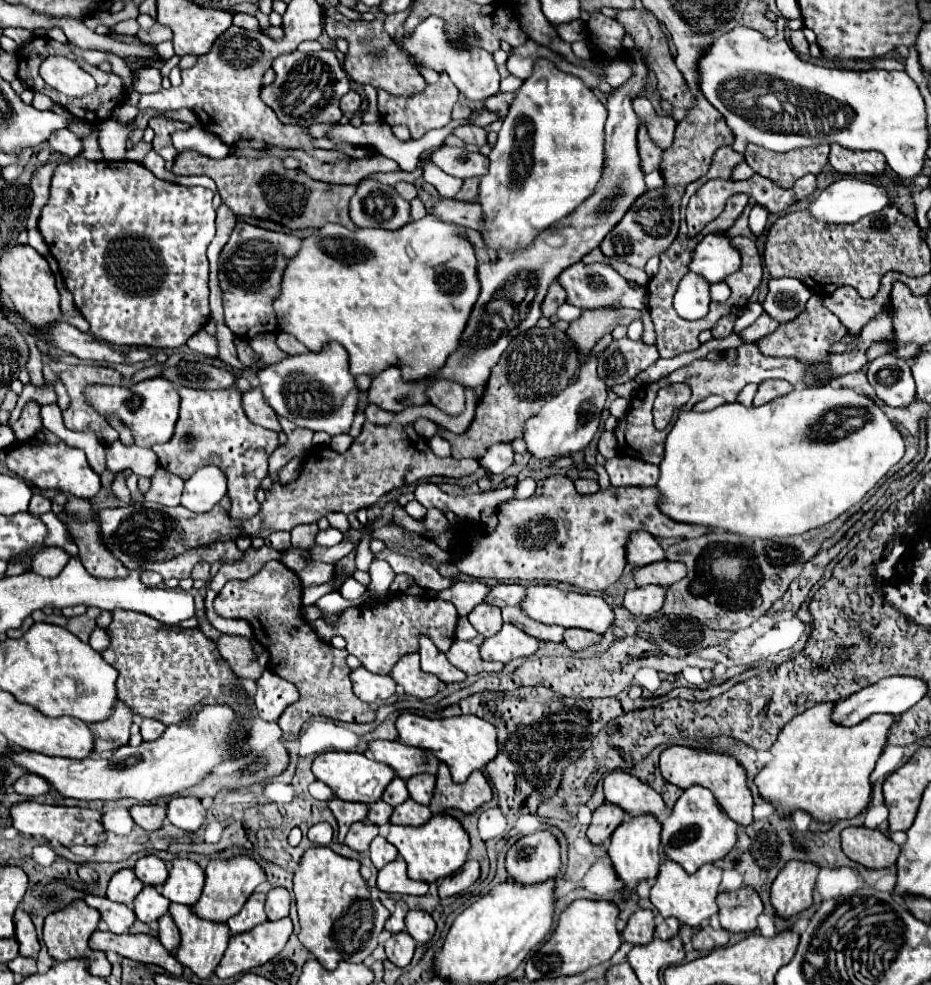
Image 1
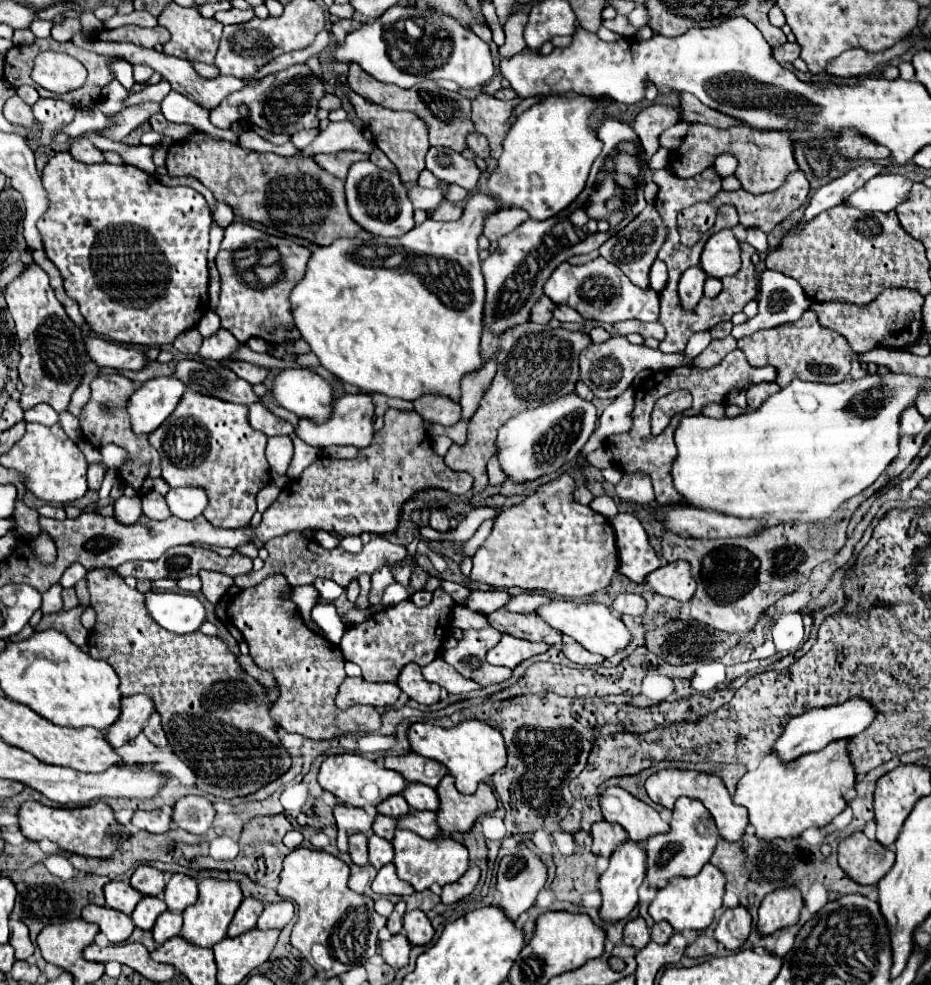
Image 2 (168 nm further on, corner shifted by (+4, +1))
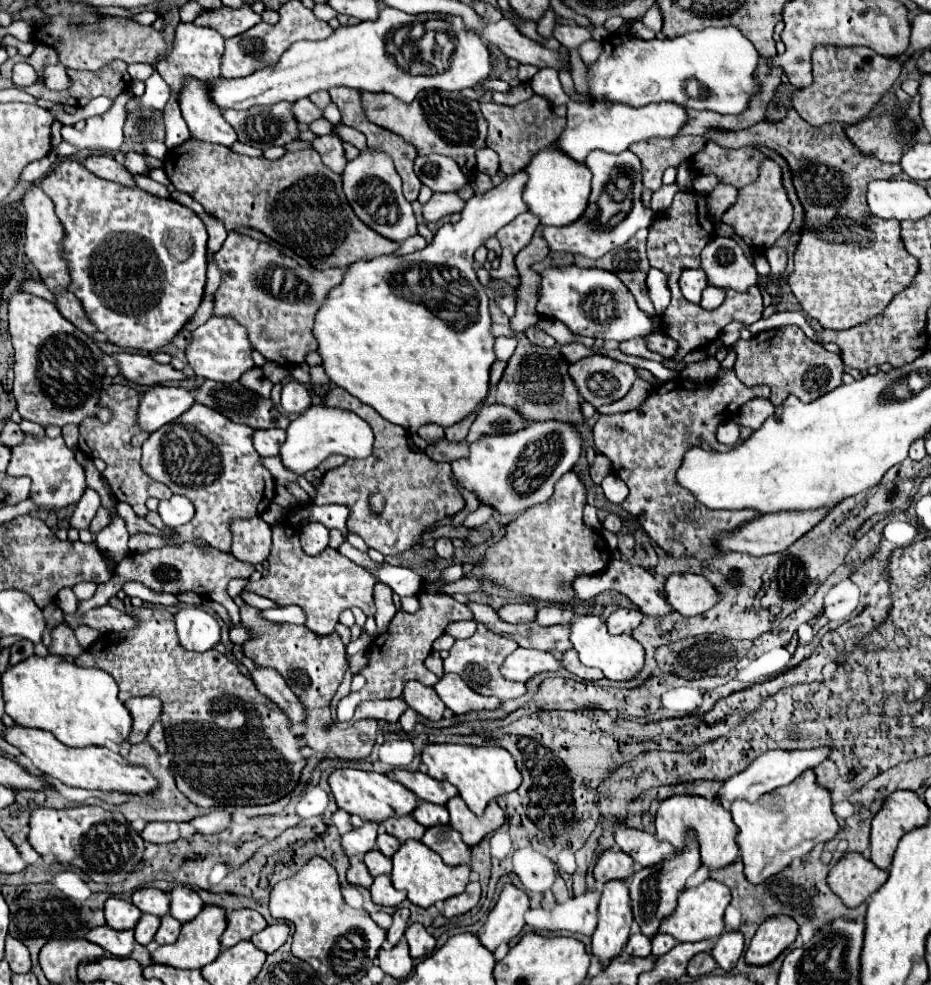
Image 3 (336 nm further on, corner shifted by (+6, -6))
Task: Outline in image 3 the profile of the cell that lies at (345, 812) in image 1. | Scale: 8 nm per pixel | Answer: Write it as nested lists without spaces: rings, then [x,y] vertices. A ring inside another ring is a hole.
[[[365,822],[361,828],[353,828],[341,836],[341,846],[345,854],[357,856],[365,854],[375,848],[375,838],[377,838],[377,824],[375,822]]]

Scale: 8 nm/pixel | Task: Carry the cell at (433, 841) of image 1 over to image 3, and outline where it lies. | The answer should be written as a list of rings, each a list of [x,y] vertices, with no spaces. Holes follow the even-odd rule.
[[[407,840],[401,844],[401,848],[395,852],[393,856],[393,872],[391,872],[391,880],[393,886],[397,890],[405,890],[407,898],[421,906],[433,906],[439,900],[447,900],[459,892],[465,890],[465,886],[469,884],[469,866],[447,866],[439,854],[435,854],[431,848],[427,848],[425,844],[421,844],[419,840]]]

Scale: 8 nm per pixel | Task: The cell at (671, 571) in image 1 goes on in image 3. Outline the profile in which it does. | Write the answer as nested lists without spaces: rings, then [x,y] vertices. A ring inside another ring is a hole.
[[[671,574],[665,580],[665,596],[673,610],[683,616],[697,616],[717,602],[711,582],[699,574]]]

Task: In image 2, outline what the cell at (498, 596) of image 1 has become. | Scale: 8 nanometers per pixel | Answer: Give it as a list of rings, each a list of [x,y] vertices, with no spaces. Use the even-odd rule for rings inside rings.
[[[521,593],[521,595],[511,595],[507,609],[513,613],[535,613],[541,605],[547,605],[549,601],[551,601],[551,597],[547,597],[547,595]]]

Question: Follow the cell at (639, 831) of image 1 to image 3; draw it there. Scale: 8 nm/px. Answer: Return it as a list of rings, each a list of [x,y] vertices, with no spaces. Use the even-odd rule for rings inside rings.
[[[611,880],[605,884],[599,900],[599,922],[593,932],[593,954],[607,966],[627,944],[633,922],[631,896],[627,880]]]

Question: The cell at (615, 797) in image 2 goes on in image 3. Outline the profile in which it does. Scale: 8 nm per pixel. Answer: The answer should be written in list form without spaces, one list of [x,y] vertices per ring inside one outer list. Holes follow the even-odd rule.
[[[629,824],[615,826],[615,842],[641,866],[653,866],[667,860],[673,854],[671,844],[659,840],[655,834],[631,828]]]

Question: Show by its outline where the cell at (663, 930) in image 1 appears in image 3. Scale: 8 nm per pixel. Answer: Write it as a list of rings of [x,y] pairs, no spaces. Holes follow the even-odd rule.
[[[659,932],[659,934],[655,934],[651,942],[653,942],[653,954],[655,954],[655,956],[667,954],[667,952],[677,944],[673,936],[667,936],[667,934],[661,934],[661,932]]]

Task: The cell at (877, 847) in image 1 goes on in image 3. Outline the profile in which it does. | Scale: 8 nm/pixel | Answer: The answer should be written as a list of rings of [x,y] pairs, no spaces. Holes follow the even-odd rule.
[[[851,852],[831,868],[827,882],[845,906],[855,908],[881,888],[881,884],[887,880],[887,874],[887,870],[877,868],[863,854]]]

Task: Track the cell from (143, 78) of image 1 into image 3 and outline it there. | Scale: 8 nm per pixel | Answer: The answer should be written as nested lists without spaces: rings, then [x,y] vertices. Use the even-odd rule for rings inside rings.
[[[131,64],[129,74],[131,74],[131,80],[145,82],[153,74],[153,66],[149,66],[149,64]]]

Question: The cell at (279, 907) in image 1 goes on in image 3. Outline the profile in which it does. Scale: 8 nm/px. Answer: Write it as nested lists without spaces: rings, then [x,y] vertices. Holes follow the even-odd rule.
[[[277,922],[277,924],[269,924],[263,932],[257,932],[255,936],[251,936],[251,942],[257,948],[261,948],[263,952],[271,954],[279,946],[283,946],[287,936],[289,936],[289,924],[287,922]]]

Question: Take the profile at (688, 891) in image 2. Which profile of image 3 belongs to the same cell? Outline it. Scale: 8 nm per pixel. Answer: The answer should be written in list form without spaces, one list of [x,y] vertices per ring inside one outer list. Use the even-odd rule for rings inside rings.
[[[705,880],[697,888],[685,888],[679,894],[677,908],[669,918],[663,918],[663,924],[659,926],[659,932],[671,934],[677,942],[699,942],[711,936],[719,936],[723,932],[723,912],[727,904],[731,902],[729,888],[719,880]]]

